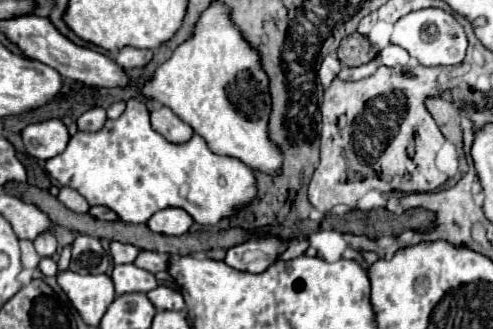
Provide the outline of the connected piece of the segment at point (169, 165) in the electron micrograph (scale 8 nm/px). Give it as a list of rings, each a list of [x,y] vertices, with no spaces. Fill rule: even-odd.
[[[130,99],[126,111],[118,119],[108,119],[102,131],[84,133],[78,131],[70,137],[64,153],[46,161],[46,171],[60,185],[76,189],[90,205],[110,207],[126,223],[146,223],[156,211],[166,207],[180,207],[192,215],[200,225],[214,225],[224,217],[230,217],[236,209],[248,205],[254,195],[254,173],[240,159],[216,155],[200,135],[192,135],[188,143],[168,143],[160,133],[150,127],[150,115],[142,101]]]

